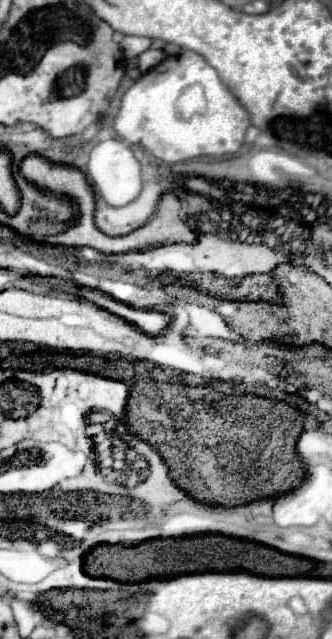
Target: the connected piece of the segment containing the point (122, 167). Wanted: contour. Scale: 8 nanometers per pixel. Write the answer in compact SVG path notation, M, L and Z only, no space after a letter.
M108 139L92 147L90 159L88 159L88 183L92 185L94 193L100 195L108 205L122 207L134 201L140 195L142 189L142 177L140 177L140 163L134 157L132 149L124 145L120 139Z

